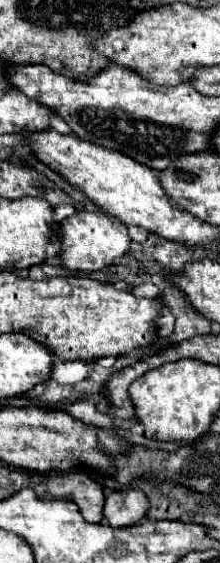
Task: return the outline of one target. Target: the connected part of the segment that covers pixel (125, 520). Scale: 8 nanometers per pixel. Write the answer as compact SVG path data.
M114 490L104 502L104 520L110 526L134 526L148 512L148 498L142 490Z

